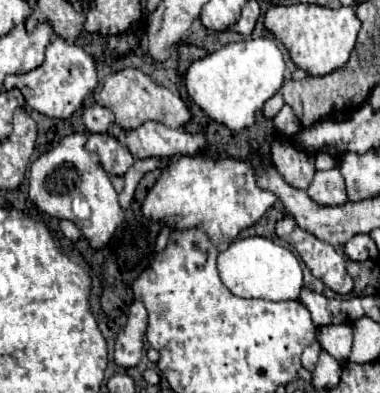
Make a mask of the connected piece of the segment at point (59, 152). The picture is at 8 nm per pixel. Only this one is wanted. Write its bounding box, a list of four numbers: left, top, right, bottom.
[30,134,124,250]

